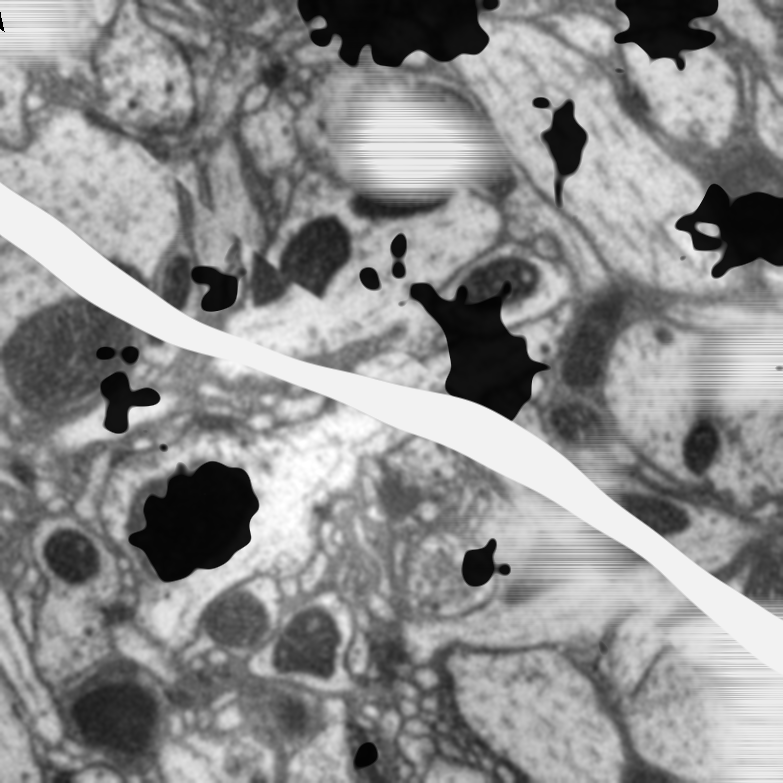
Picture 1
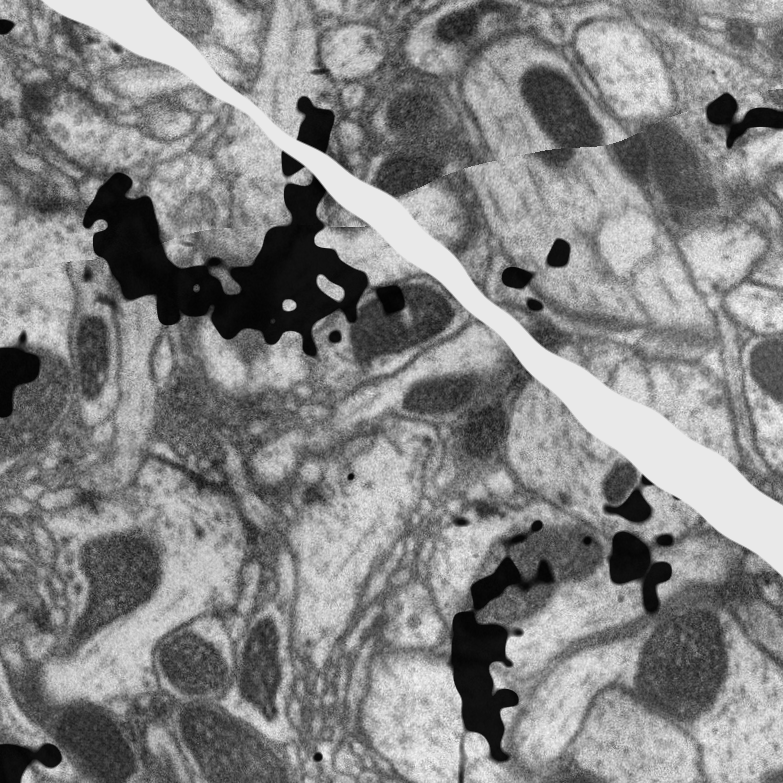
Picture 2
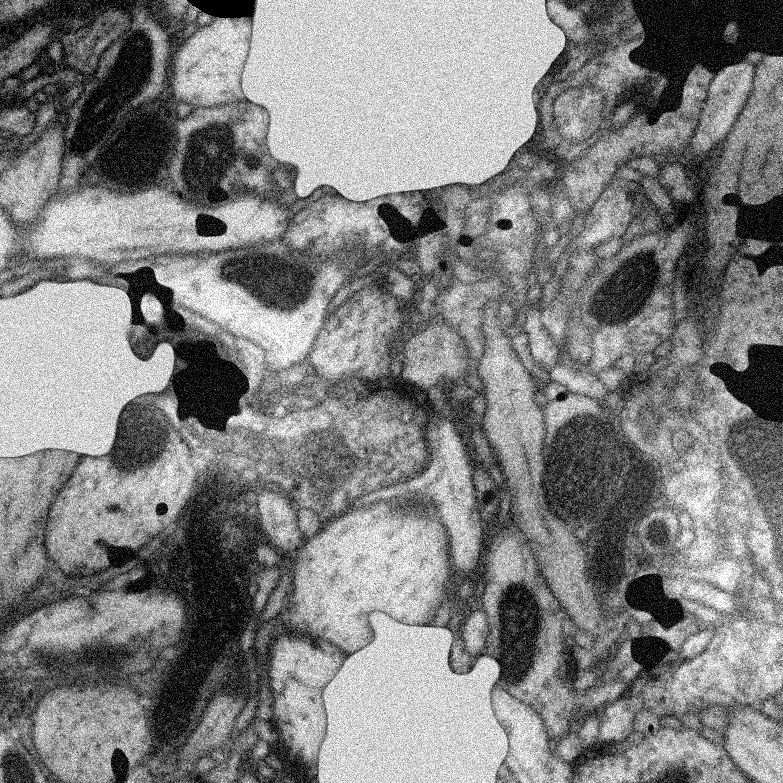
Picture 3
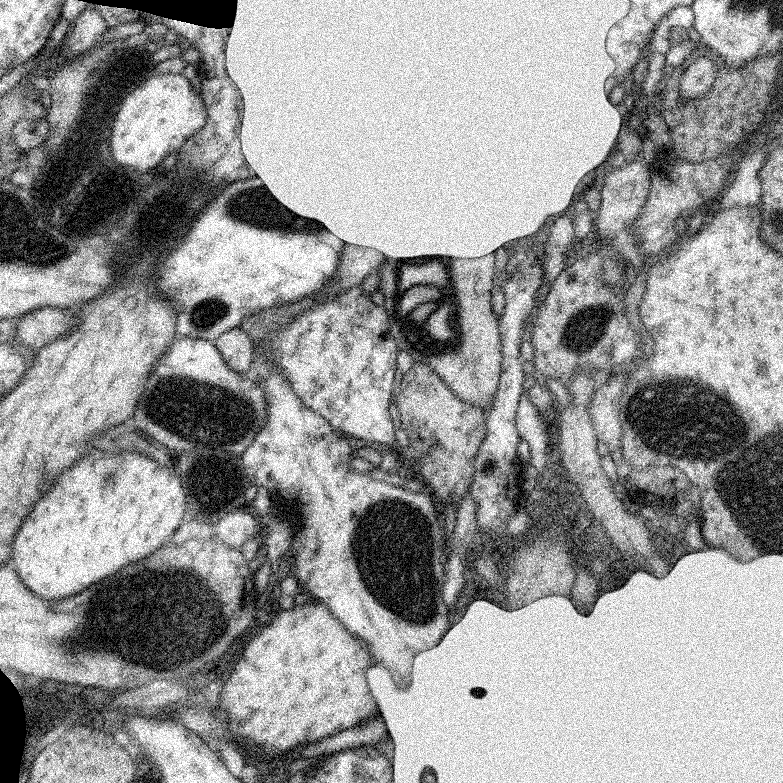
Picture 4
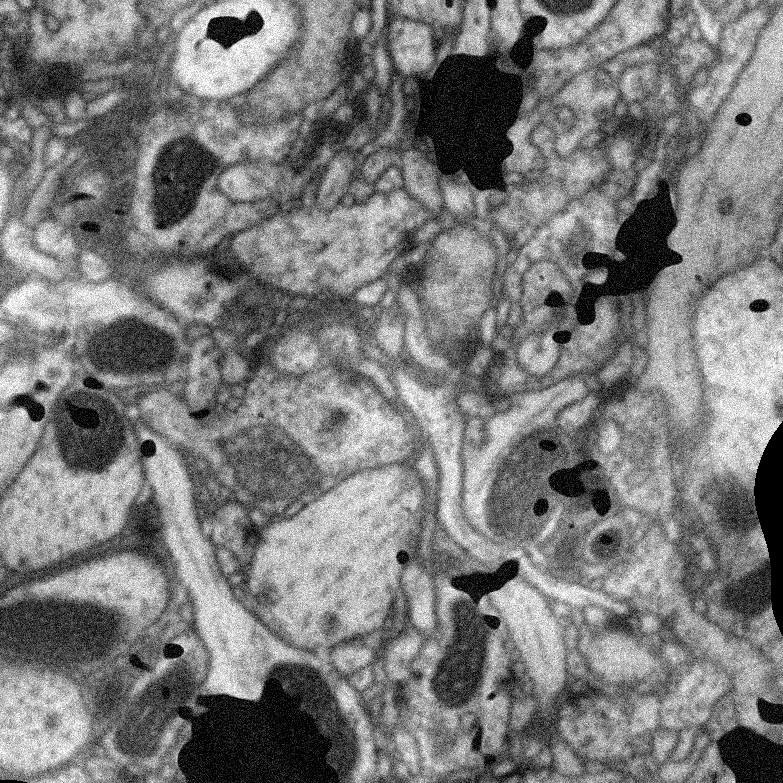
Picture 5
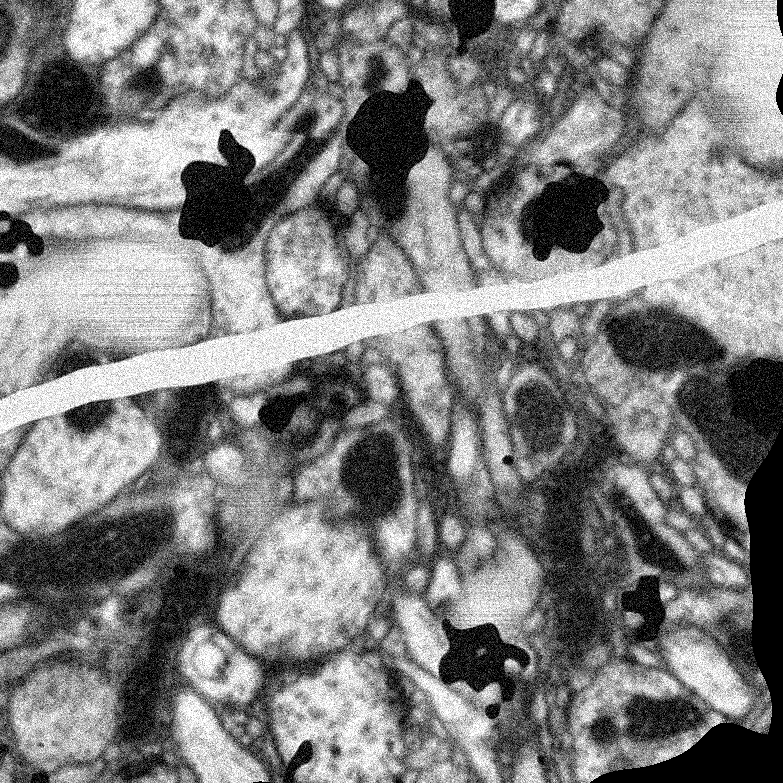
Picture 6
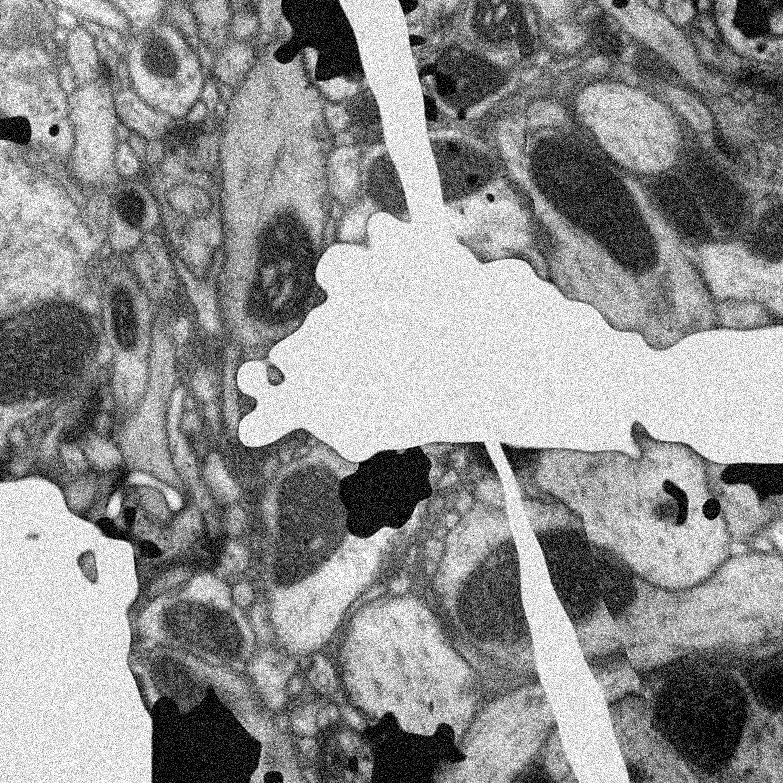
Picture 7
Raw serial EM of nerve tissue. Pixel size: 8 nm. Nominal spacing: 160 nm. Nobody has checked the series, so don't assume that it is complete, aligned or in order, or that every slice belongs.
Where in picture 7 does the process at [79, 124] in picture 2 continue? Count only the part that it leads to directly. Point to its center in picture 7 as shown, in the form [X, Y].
[144, 122]

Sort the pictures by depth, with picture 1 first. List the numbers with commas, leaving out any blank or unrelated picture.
1, 2, 7, 4, 6, 3, 5

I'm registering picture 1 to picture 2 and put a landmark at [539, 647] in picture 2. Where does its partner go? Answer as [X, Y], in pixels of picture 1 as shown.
[588, 620]

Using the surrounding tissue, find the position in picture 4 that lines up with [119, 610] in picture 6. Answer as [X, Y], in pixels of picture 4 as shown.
[139, 681]

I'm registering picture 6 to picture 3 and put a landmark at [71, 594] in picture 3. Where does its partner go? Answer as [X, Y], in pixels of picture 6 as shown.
[36, 576]

